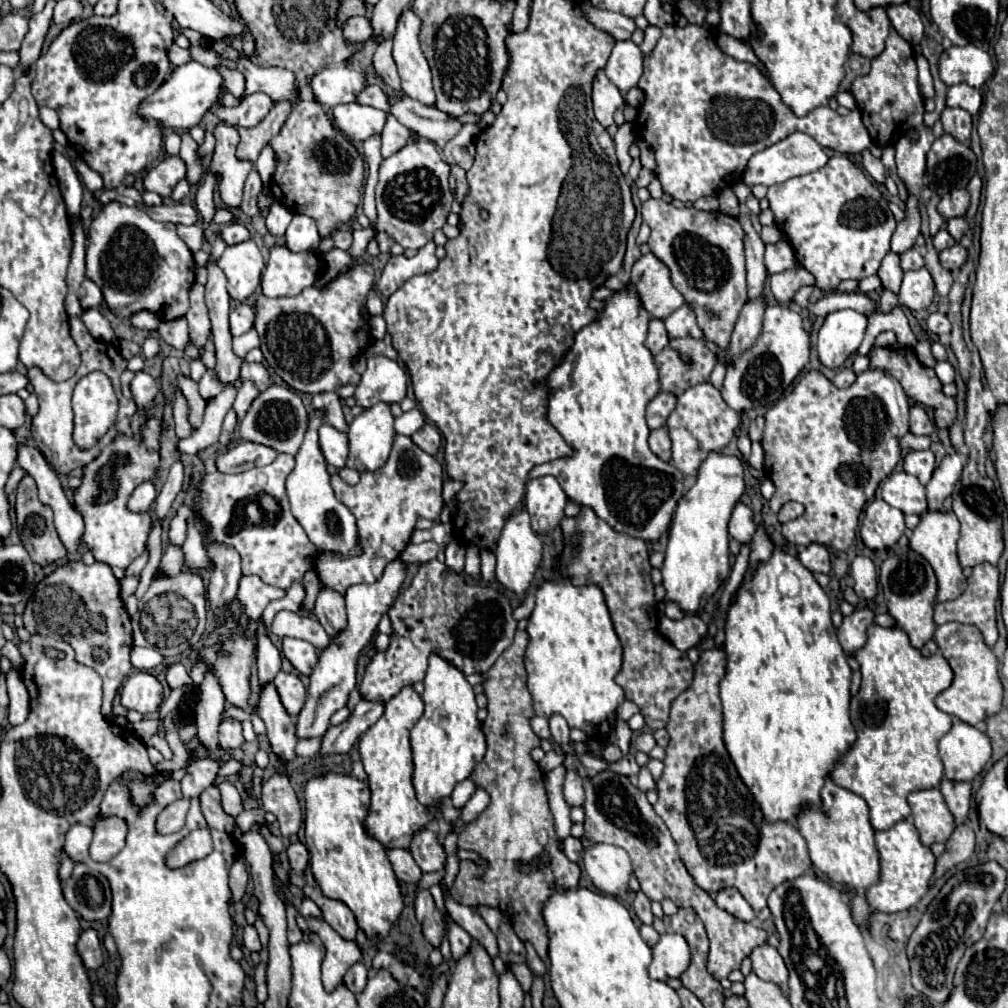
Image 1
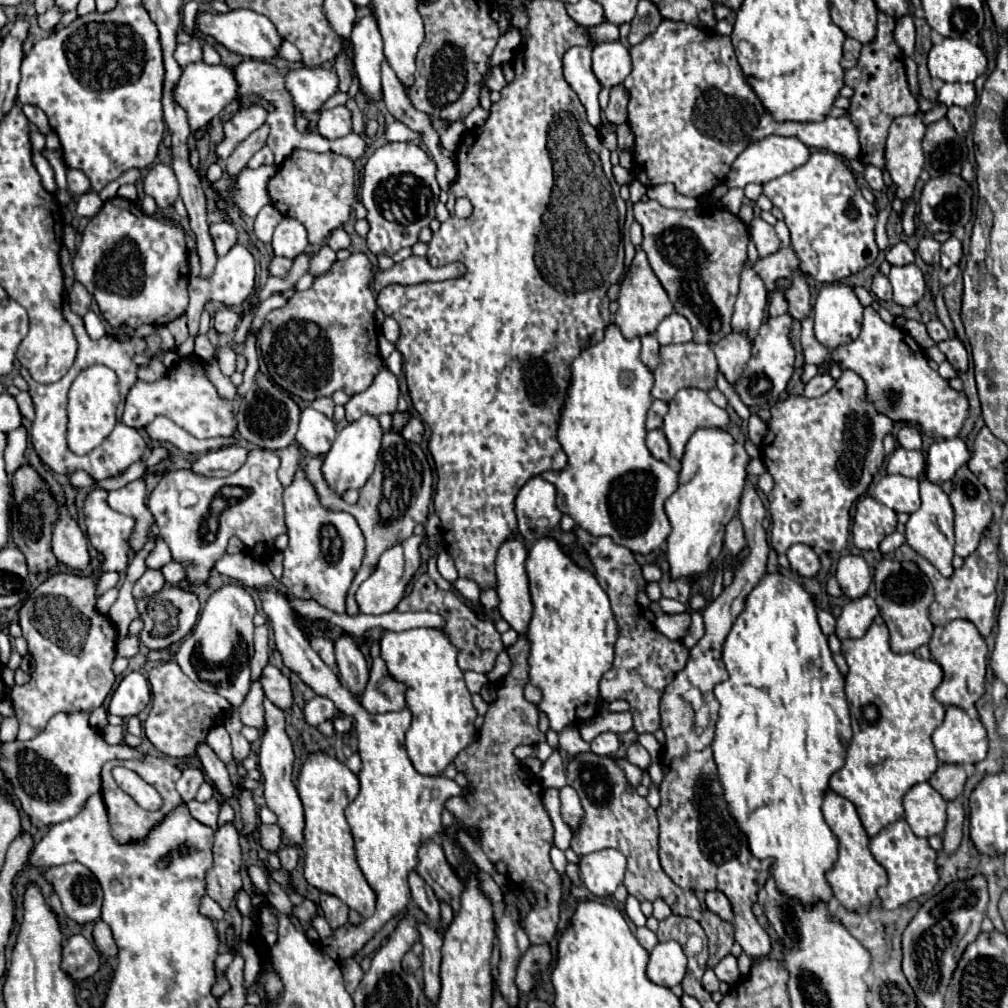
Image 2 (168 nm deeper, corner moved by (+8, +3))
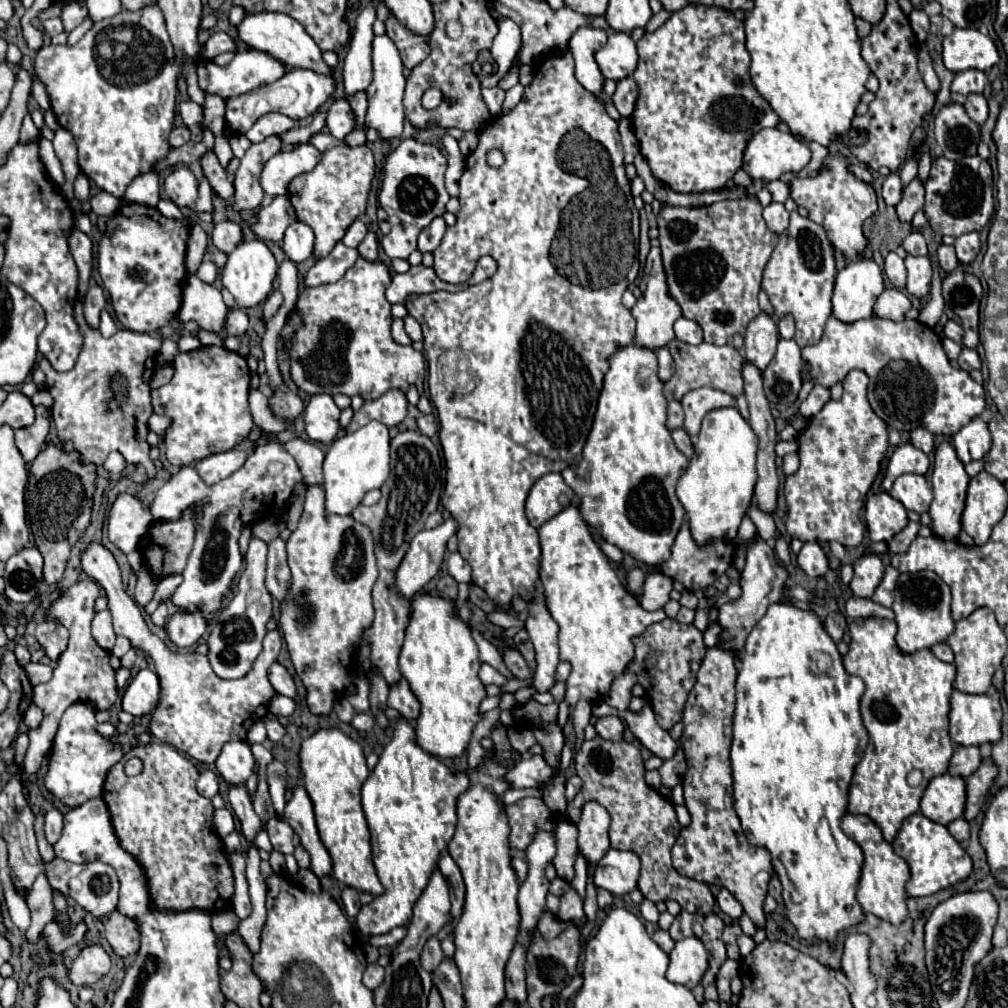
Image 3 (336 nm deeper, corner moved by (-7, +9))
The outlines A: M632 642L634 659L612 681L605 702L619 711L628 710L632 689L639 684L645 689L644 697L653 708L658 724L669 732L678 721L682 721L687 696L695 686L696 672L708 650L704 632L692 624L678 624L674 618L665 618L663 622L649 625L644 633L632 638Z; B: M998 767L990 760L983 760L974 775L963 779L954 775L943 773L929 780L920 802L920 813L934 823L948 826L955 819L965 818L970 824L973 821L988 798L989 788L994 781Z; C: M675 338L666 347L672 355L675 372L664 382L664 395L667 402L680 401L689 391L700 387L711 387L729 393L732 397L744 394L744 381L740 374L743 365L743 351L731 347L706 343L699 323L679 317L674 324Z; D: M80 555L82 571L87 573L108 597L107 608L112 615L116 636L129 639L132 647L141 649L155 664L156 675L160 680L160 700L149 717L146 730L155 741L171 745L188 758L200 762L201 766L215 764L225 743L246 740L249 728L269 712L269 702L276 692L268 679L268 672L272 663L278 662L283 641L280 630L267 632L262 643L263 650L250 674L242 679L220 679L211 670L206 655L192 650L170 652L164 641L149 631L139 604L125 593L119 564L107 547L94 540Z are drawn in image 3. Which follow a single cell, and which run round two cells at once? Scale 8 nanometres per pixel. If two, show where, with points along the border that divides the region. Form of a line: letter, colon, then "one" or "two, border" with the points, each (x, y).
A: one
B: two, border (964, 779), (965, 801), (962, 816)
C: two, border (675, 338), (691, 344), (703, 341)
D: one

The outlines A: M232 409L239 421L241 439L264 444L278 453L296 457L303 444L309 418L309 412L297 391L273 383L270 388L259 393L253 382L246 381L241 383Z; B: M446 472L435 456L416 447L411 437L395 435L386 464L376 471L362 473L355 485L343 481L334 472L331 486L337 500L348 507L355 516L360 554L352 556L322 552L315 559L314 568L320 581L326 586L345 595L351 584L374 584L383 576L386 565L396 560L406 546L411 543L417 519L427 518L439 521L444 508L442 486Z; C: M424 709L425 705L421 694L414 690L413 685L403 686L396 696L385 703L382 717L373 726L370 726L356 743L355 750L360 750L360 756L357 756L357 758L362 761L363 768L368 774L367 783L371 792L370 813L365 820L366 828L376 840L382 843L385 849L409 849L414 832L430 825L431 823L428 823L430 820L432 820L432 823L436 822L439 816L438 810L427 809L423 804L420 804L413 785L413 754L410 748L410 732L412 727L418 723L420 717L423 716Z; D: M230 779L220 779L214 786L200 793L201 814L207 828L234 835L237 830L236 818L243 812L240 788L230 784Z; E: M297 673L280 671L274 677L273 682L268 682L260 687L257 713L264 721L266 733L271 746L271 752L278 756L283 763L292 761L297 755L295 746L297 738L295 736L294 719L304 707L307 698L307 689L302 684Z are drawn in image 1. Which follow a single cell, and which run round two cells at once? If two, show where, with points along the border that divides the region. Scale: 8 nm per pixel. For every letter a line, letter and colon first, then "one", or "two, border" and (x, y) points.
A: two, border (258, 392), (249, 407), (239, 421)
B: one
C: one
D: two, border (214, 786), (220, 794), (221, 807), (234, 817)
E: two, border (273, 682), (285, 711), (294, 718)

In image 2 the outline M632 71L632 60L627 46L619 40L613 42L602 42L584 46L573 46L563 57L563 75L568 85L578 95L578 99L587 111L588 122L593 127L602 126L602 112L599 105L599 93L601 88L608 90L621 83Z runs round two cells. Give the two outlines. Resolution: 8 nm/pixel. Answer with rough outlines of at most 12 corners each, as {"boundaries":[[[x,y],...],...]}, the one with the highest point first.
{"boundaries":[[[619,40],[595,44],[592,71],[601,88],[621,85],[632,71]],[[573,46],[563,75],[600,128],[601,85],[592,71],[593,46]]]}

